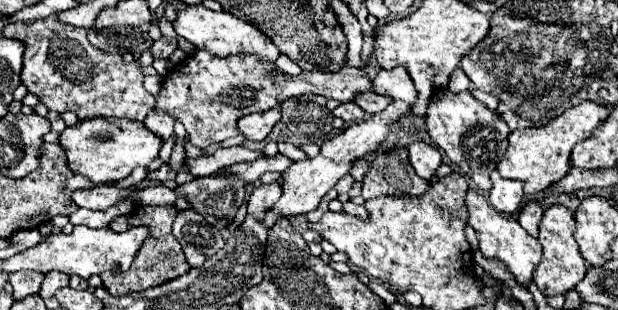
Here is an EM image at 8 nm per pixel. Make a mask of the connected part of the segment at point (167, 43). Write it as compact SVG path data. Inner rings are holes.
M162 36L160 40L156 40L152 44L152 54L154 54L154 58L168 58L176 50L176 46L178 46L176 38L164 38Z

